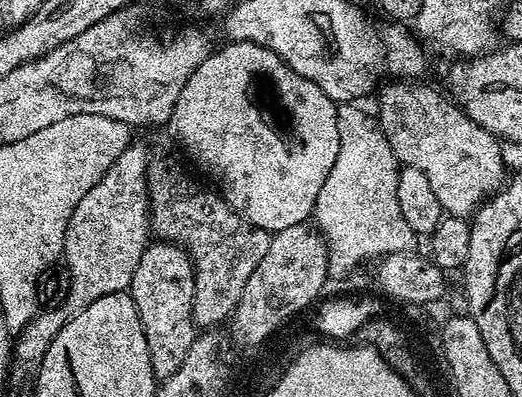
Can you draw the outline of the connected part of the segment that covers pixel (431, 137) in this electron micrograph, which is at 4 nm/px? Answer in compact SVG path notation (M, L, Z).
M392 80L383 87L384 91L379 91L380 131L386 136L397 162L410 168L418 168L426 176L445 215L467 219L505 185L506 173L504 174L504 154L500 151L501 143L495 134L474 124L474 120L470 120L470 116L466 116L451 97L443 98L434 87L419 86L420 84L416 80Z

